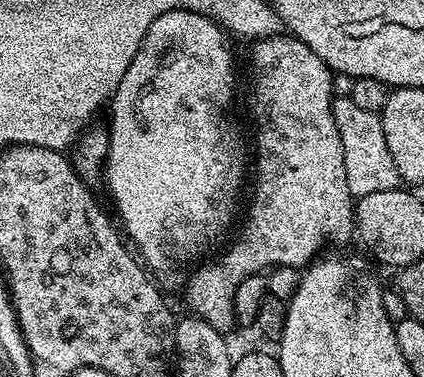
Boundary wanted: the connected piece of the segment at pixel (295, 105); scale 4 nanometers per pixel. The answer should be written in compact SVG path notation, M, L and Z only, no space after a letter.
M284 33L256 39L252 46L253 118L257 121L257 183L253 186L253 203L229 251L214 262L201 264L206 266L198 265L188 275L189 283L185 286L188 313L207 320L207 324L218 332L234 329L237 320L233 311L235 288L239 288L247 276L260 274L274 266L308 267L328 242L333 246L345 246L355 238L355 199L347 188L343 144L333 115L334 71L319 60L307 44Z

